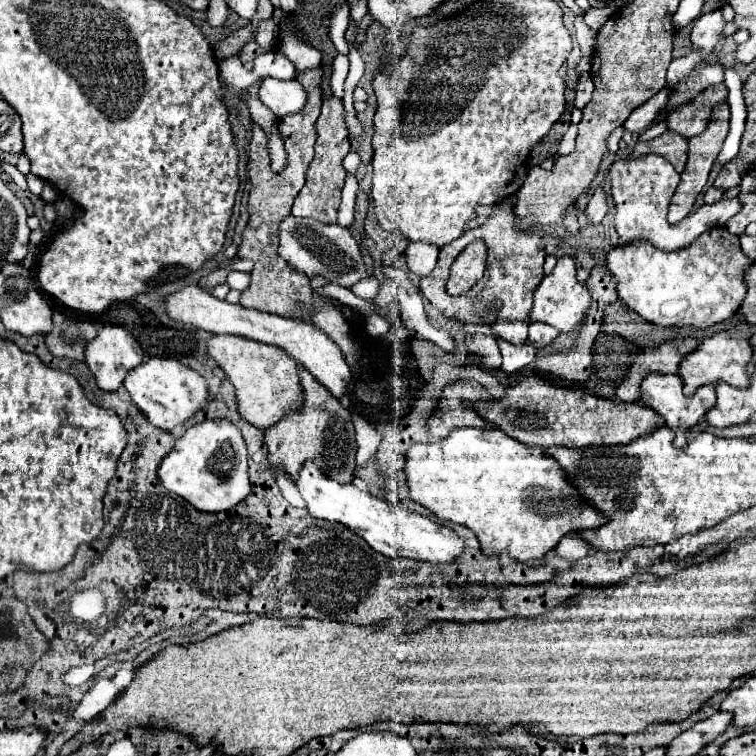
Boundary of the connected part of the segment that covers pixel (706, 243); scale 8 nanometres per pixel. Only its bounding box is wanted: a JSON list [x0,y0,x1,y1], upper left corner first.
[603,227,753,329]

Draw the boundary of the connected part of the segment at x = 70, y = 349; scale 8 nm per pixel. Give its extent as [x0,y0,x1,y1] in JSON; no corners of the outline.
[45,311,97,361]

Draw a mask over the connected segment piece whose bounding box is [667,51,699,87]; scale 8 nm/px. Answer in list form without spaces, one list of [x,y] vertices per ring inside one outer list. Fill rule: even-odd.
[[[691,51],[689,55],[685,55],[685,57],[681,57],[681,59],[675,59],[675,61],[671,61],[669,71],[667,71],[667,87],[673,87],[673,85],[677,85],[677,83],[679,83],[679,79],[687,77],[687,75],[689,75],[689,71],[693,71],[693,69],[695,69],[697,61],[699,61],[699,53],[697,53],[697,51]]]

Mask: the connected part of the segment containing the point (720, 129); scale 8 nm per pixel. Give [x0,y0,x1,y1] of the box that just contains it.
[667,101,729,225]

